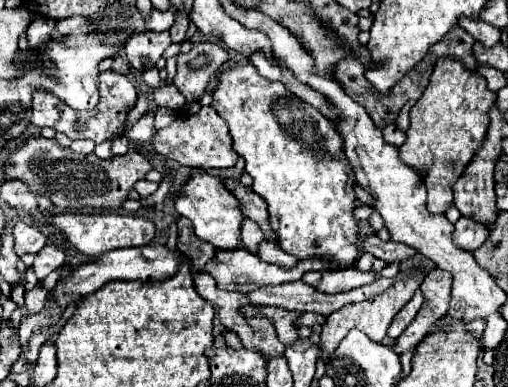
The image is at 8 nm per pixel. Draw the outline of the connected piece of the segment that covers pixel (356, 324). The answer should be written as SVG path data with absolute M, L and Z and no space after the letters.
M413 272L413 274L409 274L409 276L401 278L401 280L397 280L397 282L395 282L391 288L387 288L385 292L381 292L381 294L377 294L377 296L365 300L365 302L359 302L359 304L347 304L347 306L343 306L341 310L329 314L327 320L325 320L325 324L323 324L323 330L321 330L321 344L319 344L319 346L321 346L321 358L329 358L329 356L335 352L335 348L339 346L339 342L343 340L343 336L345 336L351 328L359 328L359 330L363 330L373 342L381 342L381 340L385 338L385 334L387 334L387 328L389 328L391 320L393 320L395 314L413 298L413 294L415 294L415 290L419 288L421 282L423 282L423 276L417 274L417 272Z

